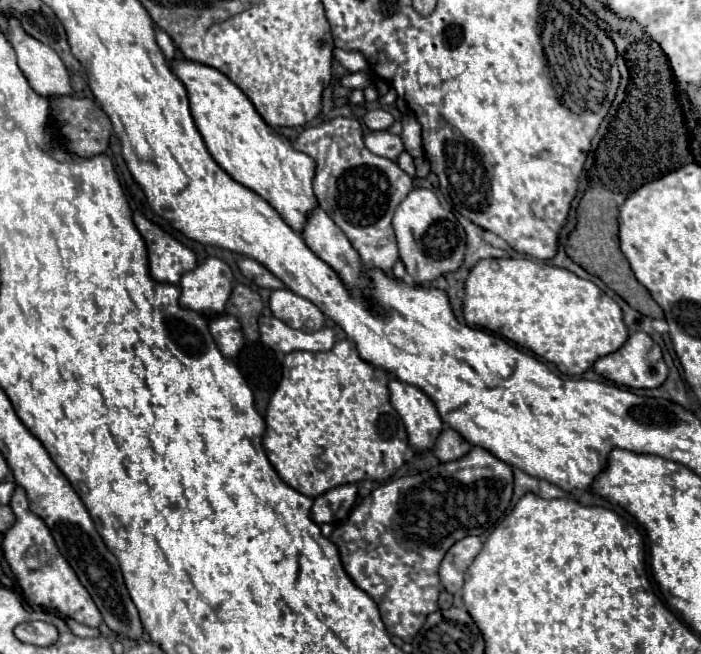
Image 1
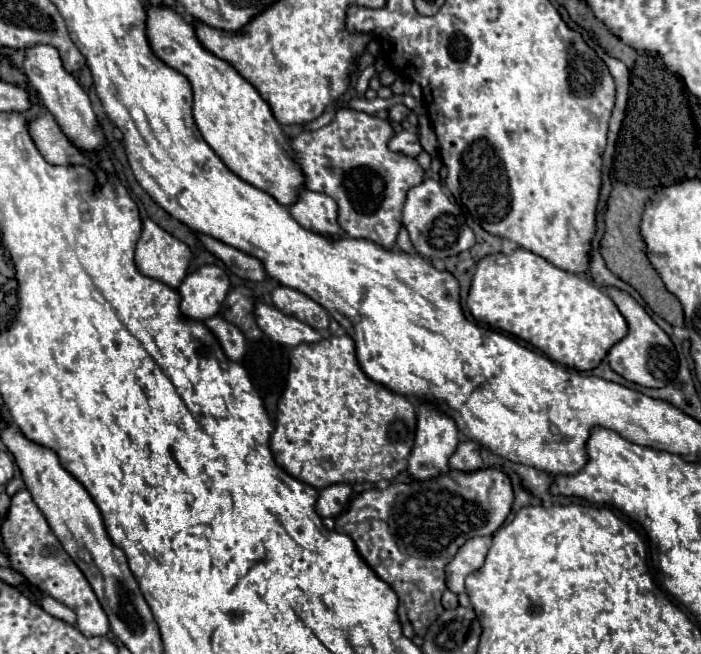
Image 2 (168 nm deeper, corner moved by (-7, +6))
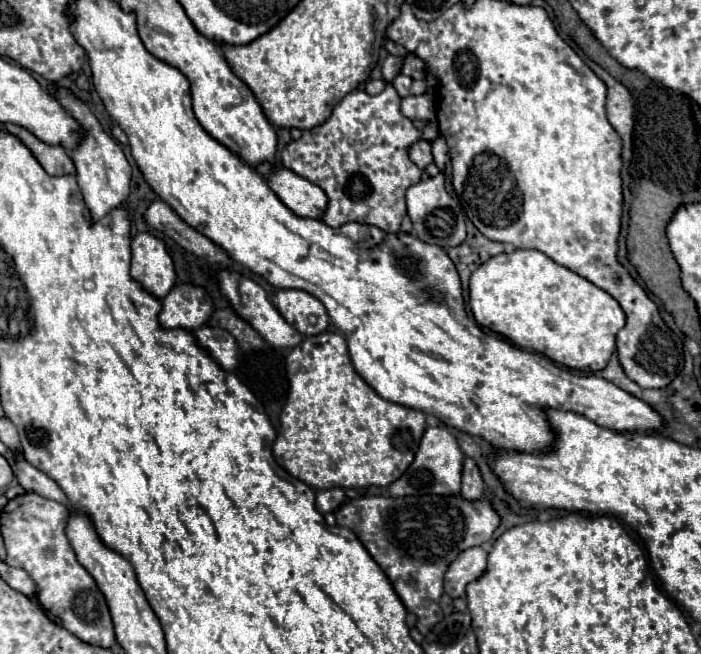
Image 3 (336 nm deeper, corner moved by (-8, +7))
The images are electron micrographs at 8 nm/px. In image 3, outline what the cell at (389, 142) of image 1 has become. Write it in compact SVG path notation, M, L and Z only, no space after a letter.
M420 139L420 141L416 141L410 149L408 149L408 153L410 153L410 159L420 167L420 169L424 169L428 163L432 163L432 153L430 153L430 143L426 143L424 139Z

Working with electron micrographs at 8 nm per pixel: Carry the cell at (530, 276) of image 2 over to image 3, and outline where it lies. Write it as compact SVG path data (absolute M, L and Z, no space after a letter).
M516 249L510 255L496 255L482 263L470 277L470 309L479 326L492 329L514 345L544 353L568 369L590 373L606 367L616 347L616 333L626 325L624 311L612 295L536 249Z

